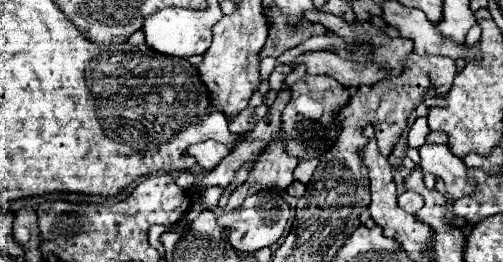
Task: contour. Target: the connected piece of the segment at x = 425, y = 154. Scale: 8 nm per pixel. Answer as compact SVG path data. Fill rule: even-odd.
M424 144L420 150L420 168L426 174L434 174L444 180L446 192L452 200L460 200L464 196L474 194L474 184L468 180L468 168L464 162L450 152L448 146L436 146L436 144Z

